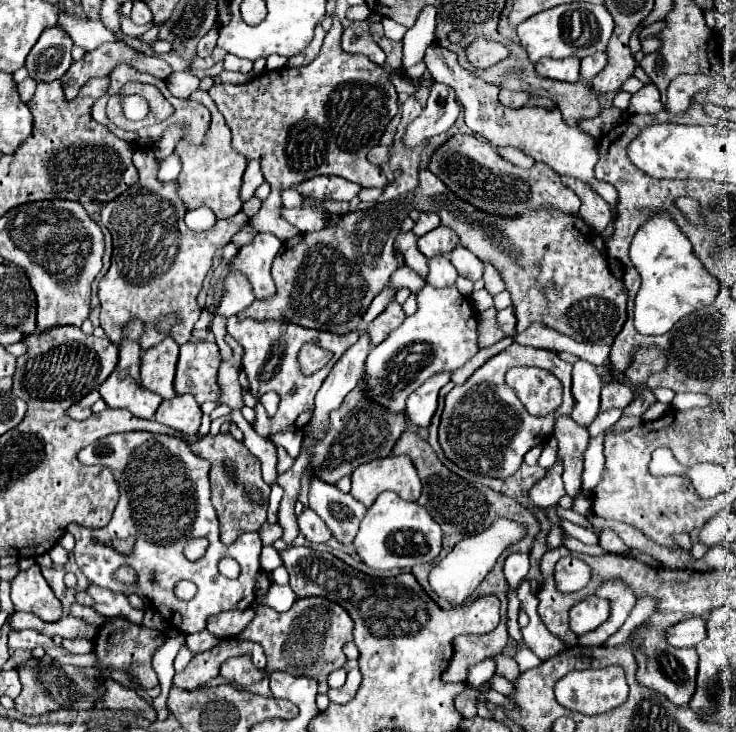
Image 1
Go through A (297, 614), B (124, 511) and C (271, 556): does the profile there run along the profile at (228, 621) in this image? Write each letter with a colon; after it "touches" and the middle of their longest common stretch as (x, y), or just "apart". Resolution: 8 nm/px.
A: touches (248, 623)
B: touches (226, 611)
C: apart

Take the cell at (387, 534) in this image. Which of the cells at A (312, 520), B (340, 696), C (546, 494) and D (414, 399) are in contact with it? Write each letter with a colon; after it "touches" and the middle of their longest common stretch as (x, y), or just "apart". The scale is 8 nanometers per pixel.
A: apart
B: apart
C: apart
D: apart

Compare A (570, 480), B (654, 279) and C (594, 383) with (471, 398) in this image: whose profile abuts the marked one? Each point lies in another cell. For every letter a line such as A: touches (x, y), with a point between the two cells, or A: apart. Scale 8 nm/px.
A: touches (556, 419)
B: apart
C: touches (571, 391)

